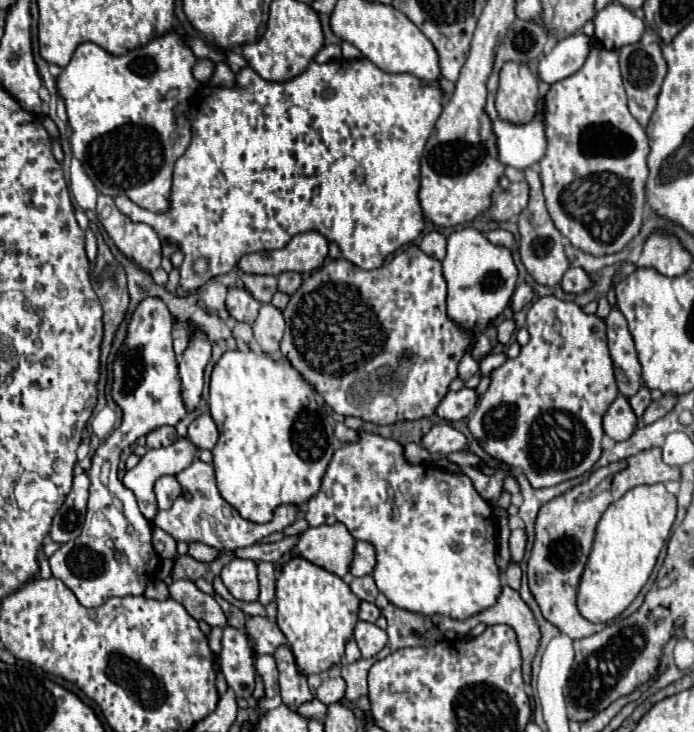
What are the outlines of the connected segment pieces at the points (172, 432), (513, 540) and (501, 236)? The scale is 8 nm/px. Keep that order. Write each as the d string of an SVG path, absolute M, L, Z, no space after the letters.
M162 426L162 428L152 430L152 432L146 436L146 446L148 446L148 448L162 448L162 446L174 444L176 440L178 440L176 428L172 428L172 426Z
M524 528L512 532L512 536L510 536L510 552L512 552L512 560L514 562L520 562L524 558L526 542L528 542L528 536L526 536Z
M504 229L492 230L491 232L488 232L486 236L492 240L492 243L505 246L507 248L512 248L515 243L513 235Z

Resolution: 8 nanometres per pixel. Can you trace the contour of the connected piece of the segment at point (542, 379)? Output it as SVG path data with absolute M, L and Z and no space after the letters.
M544 296L544 298L538 298L532 304L532 308L528 310L526 324L528 324L528 332L530 332L530 342L520 348L520 354L516 358L508 358L506 364L502 364L500 368L496 368L492 372L492 384L490 384L488 392L482 396L482 400L478 402L474 414L470 416L468 428L470 428L472 436L478 440L478 444L482 446L482 450L486 454L490 454L496 460L502 460L504 464L508 464L512 468L522 468L526 478L530 480L530 484L534 488L548 488L548 486L556 486L556 484L560 484L564 480L570 480L570 478L586 474L598 462L600 452L602 452L600 442L602 442L602 436L604 436L602 416L604 416L604 410L612 404L612 400L618 396L618 388L616 388L616 380L614 380L612 358L610 358L610 352L608 352L608 344L606 344L606 322L604 322L604 318L598 318L596 314L586 314L574 302L558 300L556 296Z

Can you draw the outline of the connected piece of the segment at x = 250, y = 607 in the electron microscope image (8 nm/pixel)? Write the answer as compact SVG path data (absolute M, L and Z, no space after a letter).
M236 600L236 606L238 606L242 612L250 614L250 616L268 616L266 608L264 608L260 602L240 602L240 600Z

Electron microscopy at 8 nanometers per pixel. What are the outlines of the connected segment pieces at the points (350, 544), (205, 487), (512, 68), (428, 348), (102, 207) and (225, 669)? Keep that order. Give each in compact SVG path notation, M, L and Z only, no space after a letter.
M336 522L332 526L316 526L308 528L300 534L300 542L292 550L292 554L286 554L280 558L280 564L290 560L290 556L302 556L316 566L344 578L350 572L350 564L354 558L354 544L356 540L348 532L348 528L342 522Z
M194 460L188 468L184 468L180 474L176 474L176 480L182 486L182 494L174 500L174 508L162 510L156 514L152 520L154 526L162 528L168 532L174 540L184 540L184 542L202 542L206 546L212 546L216 550L228 548L244 548L244 546L254 546L262 538L266 538L272 532L282 532L286 526L294 524L294 520L300 514L300 506L294 504L282 504L274 510L274 516L266 524L256 524L246 518L242 518L218 492L216 488L216 478L214 478L214 468L212 464L206 464L202 460Z
M506 62L500 68L500 86L496 92L496 108L500 118L512 124L530 122L540 100L538 76L528 62Z
M414 244L402 248L400 252L396 252L394 258L388 264L384 264L382 268L376 268L376 270L362 270L362 268L354 266L352 262L348 262L344 258L330 260L322 268L314 270L302 282L300 290L296 290L290 296L290 302L288 302L288 306L284 310L284 318L286 318L286 332L284 332L284 338L282 338L282 344L280 344L280 352L296 366L296 370L300 370L300 374L304 374L304 378L308 378L308 382L312 382L312 386L316 386L316 392L338 414L342 414L342 416L358 416L364 422L372 422L372 424L378 424L378 426L432 416L436 412L440 400L446 396L448 384L456 378L458 362L462 360L462 356L468 352L468 348L472 344L472 332L462 330L446 314L446 282L444 282L444 276L442 276L442 264L436 258L426 256Z
M106 194L98 196L96 214L102 226L106 228L106 232L110 234L110 238L114 240L114 244L128 258L132 258L138 266L144 266L144 270L148 272L154 272L156 268L160 268L162 244L156 232L148 224L132 222L126 214L122 214L116 208L114 198Z
M224 628L222 636L222 652L220 652L220 666L228 686L236 692L236 696L250 698L254 686L254 660L252 648L248 646L248 638L238 628Z

